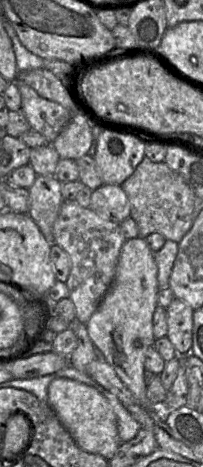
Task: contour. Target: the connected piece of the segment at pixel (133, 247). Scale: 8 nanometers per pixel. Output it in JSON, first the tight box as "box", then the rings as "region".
{"box":[85,239,165,423],"region":[[[146,239],[126,240],[121,248],[112,284],[100,305],[85,323],[87,333],[112,366],[117,376],[154,420],[165,423],[162,403],[152,403],[146,394],[144,375],[145,353],[156,340],[153,334],[153,314],[157,305],[158,267]]]}

